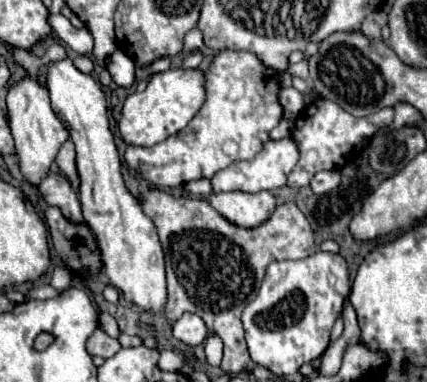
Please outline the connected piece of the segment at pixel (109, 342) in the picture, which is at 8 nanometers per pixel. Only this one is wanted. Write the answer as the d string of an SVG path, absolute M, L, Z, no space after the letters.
M97 327L97 329L93 331L93 335L87 339L87 351L89 351L91 355L99 355L99 357L103 357L103 359L113 357L119 349L121 349L119 341L113 339L113 337L109 337L109 335L107 335L105 331L101 331L99 327Z

